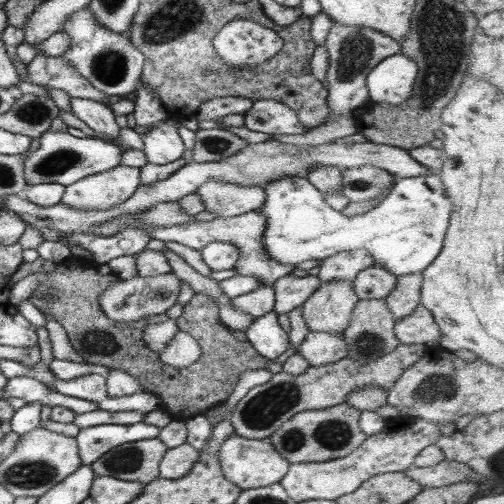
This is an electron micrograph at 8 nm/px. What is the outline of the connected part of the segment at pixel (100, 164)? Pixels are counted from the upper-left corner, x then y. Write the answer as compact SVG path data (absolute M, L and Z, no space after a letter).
M46 131L39 138L36 150L27 150L23 173L28 185L58 183L68 186L91 174L98 174L120 165L121 147L101 138L78 138L70 131Z

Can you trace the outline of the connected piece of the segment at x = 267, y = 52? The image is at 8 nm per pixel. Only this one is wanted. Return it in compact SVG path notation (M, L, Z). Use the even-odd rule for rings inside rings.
M250 19L227 22L214 37L213 47L228 65L246 68L262 64L280 52L282 37Z

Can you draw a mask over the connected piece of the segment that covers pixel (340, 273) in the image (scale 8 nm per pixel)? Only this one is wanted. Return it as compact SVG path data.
M366 249L340 251L323 259L319 266L318 277L322 282L348 281L351 283L361 270L372 267L373 261L369 250Z

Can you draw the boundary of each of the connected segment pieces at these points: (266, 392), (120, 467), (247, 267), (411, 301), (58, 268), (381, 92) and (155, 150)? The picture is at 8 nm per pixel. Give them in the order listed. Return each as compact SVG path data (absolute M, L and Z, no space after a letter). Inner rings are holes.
M402 345L390 354L378 358L376 362L356 364L354 360L343 360L308 368L304 374L292 377L286 372L273 374L270 381L254 386L231 409L228 419L235 428L236 435L255 440L268 440L275 430L294 414L304 410L322 410L347 402L348 395L362 387L382 387L389 390L400 379L400 375L424 356L426 345Z
M158 438L126 442L104 453L90 464L90 468L98 476L145 485L159 476L159 464L167 450Z
M257 208L256 210L250 210L248 212L244 212L242 214L238 214L236 216L229 216L228 218L224 217L216 217L211 221L188 221L184 224L174 225L174 226L161 226L161 227L150 227L150 226L128 226L128 227L141 227L142 230L145 230L149 234L150 238L156 238L156 240L163 240L164 242L180 242L180 244L184 244L184 246L190 246L190 248L194 248L194 250L202 250L206 245L210 244L210 242L229 242L234 246L238 247L239 257L235 262L233 268L237 270L238 275L242 276L253 276L259 280L259 284L261 286L273 286L273 284L282 276L290 275L291 270L294 268L292 264L282 264L277 260L274 260L267 254L265 248L262 244L263 232L265 231L266 219L263 215L263 212Z
M422 273L405 274L397 278L396 286L386 300L386 306L394 320L402 320L418 308L421 304L422 283Z
M38 257L34 262L23 262L11 276L11 283L18 282L21 278L34 273L48 273L49 277L43 280L39 287L28 299L33 306L42 311L45 316L54 318L65 332L72 347L83 356L87 363L106 366L107 368L125 371L138 381L138 385L144 391L151 392L162 399L162 410L166 411L174 421L187 421L196 415L202 415L208 409L224 404L225 400L235 391L236 383L242 374L250 370L266 369L270 360L258 353L249 342L240 342L231 329L220 320L218 306L210 296L202 293L194 293L194 297L185 305L183 314L176 320L176 325L182 332L188 332L200 346L201 357L196 363L184 369L173 369L159 361L159 354L148 350L142 340L142 320L134 322L114 321L107 318L102 312L98 297L106 290L117 276L102 275L98 273L96 266L91 266L86 259L69 257L63 262L52 262Z
M405 54L383 58L366 77L370 102L402 105L412 94L418 65Z
M169 117L143 136L143 150L149 163L165 165L182 159L185 146L178 132L178 121Z

